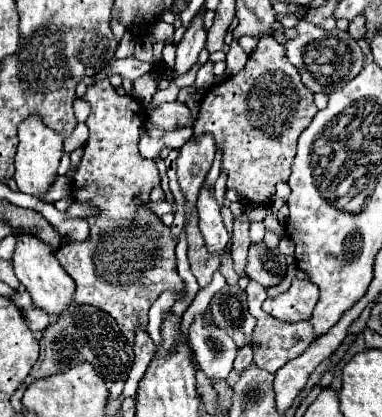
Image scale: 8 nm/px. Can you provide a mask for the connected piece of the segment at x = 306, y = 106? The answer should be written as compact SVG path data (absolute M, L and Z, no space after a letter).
M262 36L258 48L250 54L246 66L232 78L212 86L200 104L200 118L194 124L194 136L214 134L216 146L224 152L222 170L228 174L228 190L236 190L248 202L262 202L274 198L278 182L288 182L292 172L292 160L296 154L296 140L302 130L312 122L318 112L312 92L302 84L300 72L288 62L286 48L270 36Z

